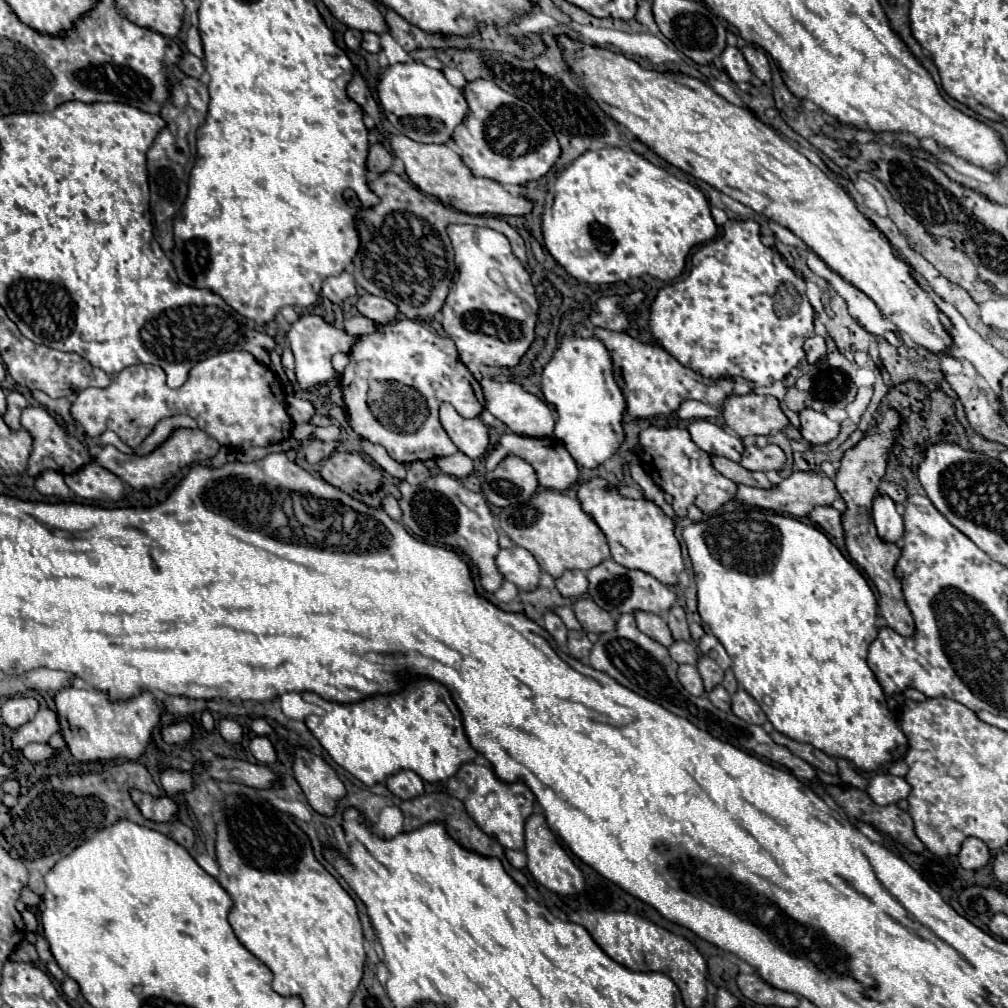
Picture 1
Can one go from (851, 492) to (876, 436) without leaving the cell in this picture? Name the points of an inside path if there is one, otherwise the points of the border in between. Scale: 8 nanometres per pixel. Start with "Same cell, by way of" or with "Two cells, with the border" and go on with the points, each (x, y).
Same cell, by way of (851, 479)

